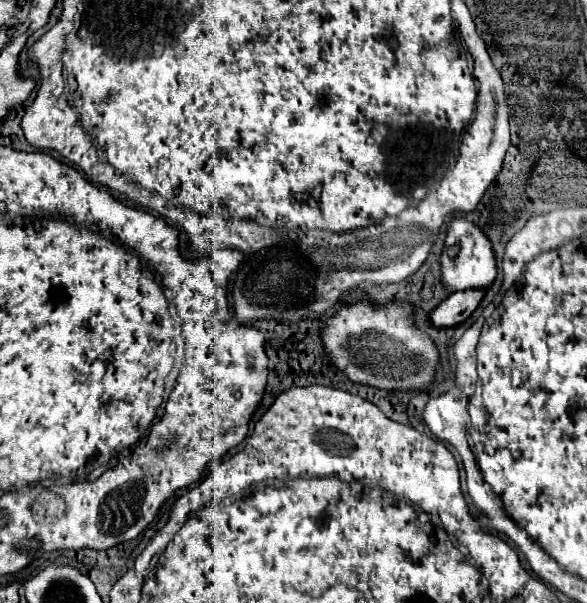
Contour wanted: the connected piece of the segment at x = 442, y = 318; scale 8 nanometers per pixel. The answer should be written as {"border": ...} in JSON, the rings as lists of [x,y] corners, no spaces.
{"border":[[[456,291],[438,309],[432,311],[430,321],[434,327],[452,327],[466,321],[478,307],[486,291]]]}

